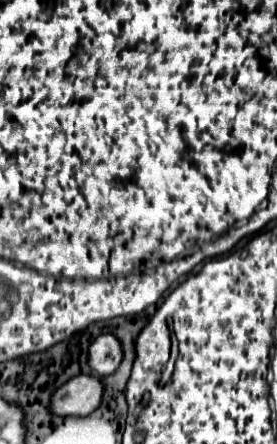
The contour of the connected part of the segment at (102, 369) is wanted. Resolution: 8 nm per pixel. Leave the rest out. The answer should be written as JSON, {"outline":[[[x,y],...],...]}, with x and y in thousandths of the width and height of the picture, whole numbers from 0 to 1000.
{"outline":[[[365,752],[321,779],[321,824],[357,847],[401,847],[444,811],[444,784],[422,757]]]}

